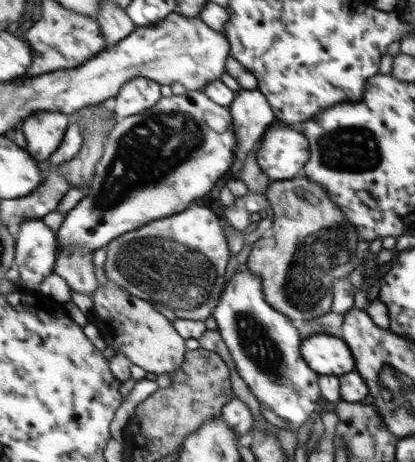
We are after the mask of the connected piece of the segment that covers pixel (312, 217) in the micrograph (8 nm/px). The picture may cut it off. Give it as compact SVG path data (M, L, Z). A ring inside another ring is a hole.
M302 174L289 180L271 181L265 193L267 201L274 212L274 223L272 229L270 229L263 238L258 239L258 241L253 244L246 266L253 271L253 274L262 277L265 297L274 309L281 310L283 314L286 314L286 316L291 319L318 318L318 315L324 315L324 313L330 311L330 307L332 307L332 289L334 289L334 281L339 281L340 279L345 279L347 276L350 276L352 271L357 269L358 265L362 263L362 261L359 261L362 257L361 254L356 252L358 249L358 242L360 241L357 230L354 228L354 225L352 225L351 221L346 218L346 215L339 209L333 199L329 197L329 194L326 193L325 186L318 184L318 182L314 180L310 180L310 178L306 178Z

